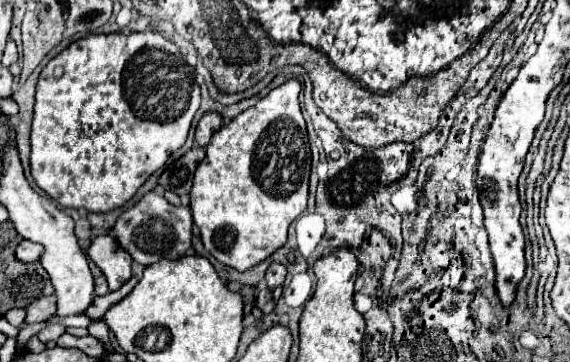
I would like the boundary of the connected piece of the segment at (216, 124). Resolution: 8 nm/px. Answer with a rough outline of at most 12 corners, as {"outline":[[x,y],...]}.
{"outline":[[204,114],[196,126],[196,142],[206,148],[212,134],[222,126],[222,116]]}

